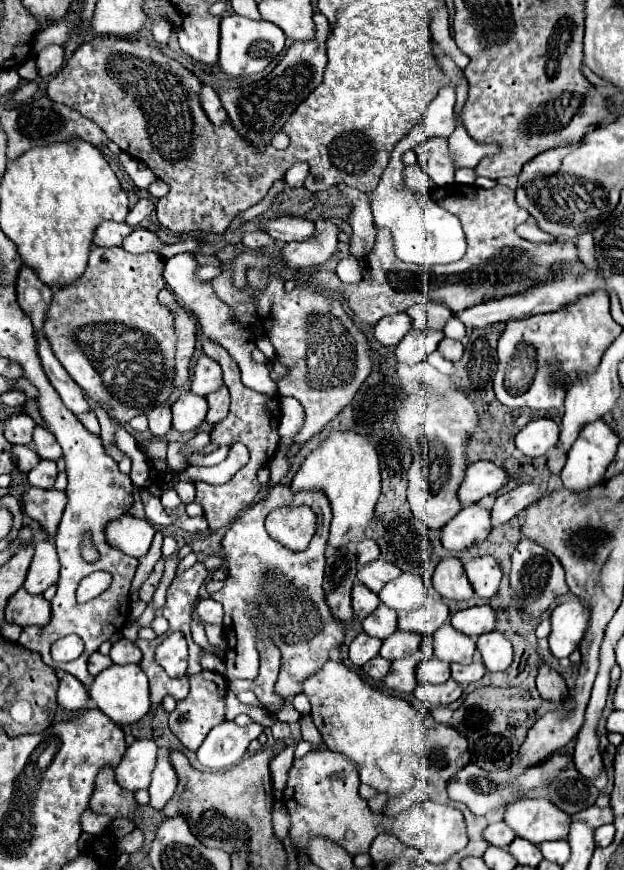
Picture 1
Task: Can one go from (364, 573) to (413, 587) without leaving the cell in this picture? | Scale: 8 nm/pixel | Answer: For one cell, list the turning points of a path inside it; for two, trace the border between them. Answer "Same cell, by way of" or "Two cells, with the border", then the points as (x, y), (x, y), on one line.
Two cells, with the border (378, 594), (389, 581), (396, 579), (402, 572)

